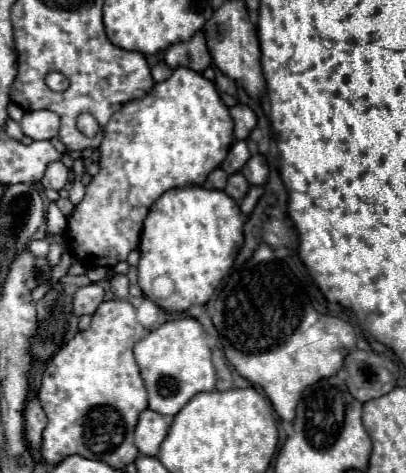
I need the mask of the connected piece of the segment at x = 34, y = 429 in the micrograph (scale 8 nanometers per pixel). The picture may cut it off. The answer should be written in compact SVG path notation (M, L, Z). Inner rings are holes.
M32 398L26 406L26 442L30 450L42 448L42 430L46 428L46 414L38 402L38 398Z

